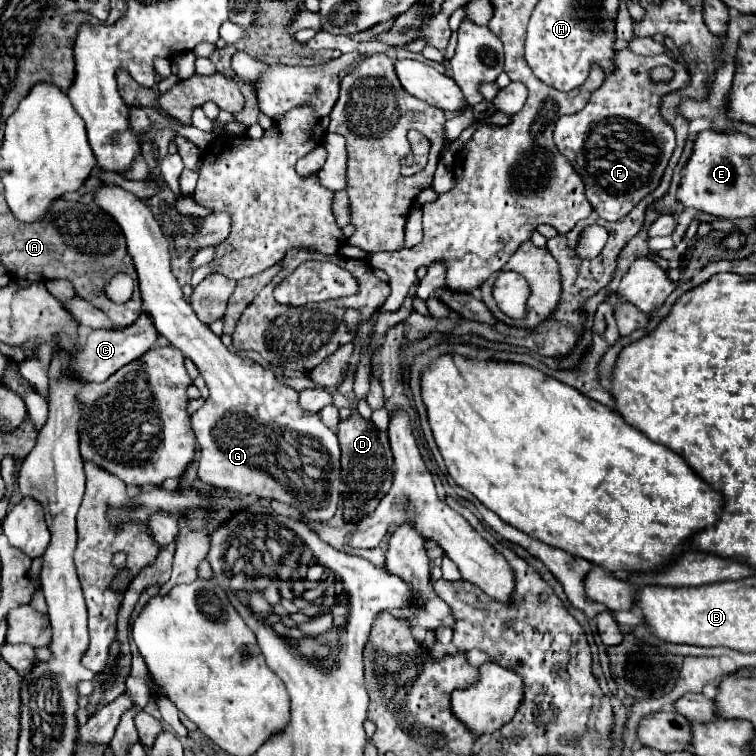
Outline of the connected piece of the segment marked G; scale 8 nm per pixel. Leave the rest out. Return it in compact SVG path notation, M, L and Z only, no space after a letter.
M100 184L94 192L94 204L108 212L114 220L118 220L118 226L122 228L126 238L128 254L132 256L138 272L142 300L146 302L144 308L146 312L150 312L158 332L198 366L200 376L208 384L210 398L192 416L192 430L202 448L202 458L198 462L198 478L216 486L234 488L242 494L254 494L290 504L312 522L332 518L340 496L340 446L336 434L320 422L318 414L306 412L298 406L296 390L280 384L270 370L262 368L254 360L234 354L222 344L220 336L216 336L206 324L198 320L196 312L184 300L182 288L170 272L170 244L168 238L162 234L160 224L156 222L146 200L140 200L136 194L126 192L120 186Z

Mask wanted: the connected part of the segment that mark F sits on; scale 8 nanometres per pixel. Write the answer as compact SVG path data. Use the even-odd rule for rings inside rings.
M628 48L620 50L614 54L614 70L606 74L604 84L592 92L588 104L572 116L562 116L556 124L554 130L554 142L558 146L558 150L562 154L566 154L568 160L572 160L574 170L582 176L584 184L586 184L586 198L592 204L594 212L604 218L604 220L620 220L624 218L634 204L638 204L648 192L652 192L658 184L660 178L664 174L664 168L674 152L674 130L670 128L670 124L666 124L658 112L660 106L660 98L666 92L684 88L688 84L688 72L686 68L672 60L666 54L658 54L658 56L638 56L632 54ZM656 66L670 66L674 70L672 80L668 82L654 82L650 78L652 68Z

